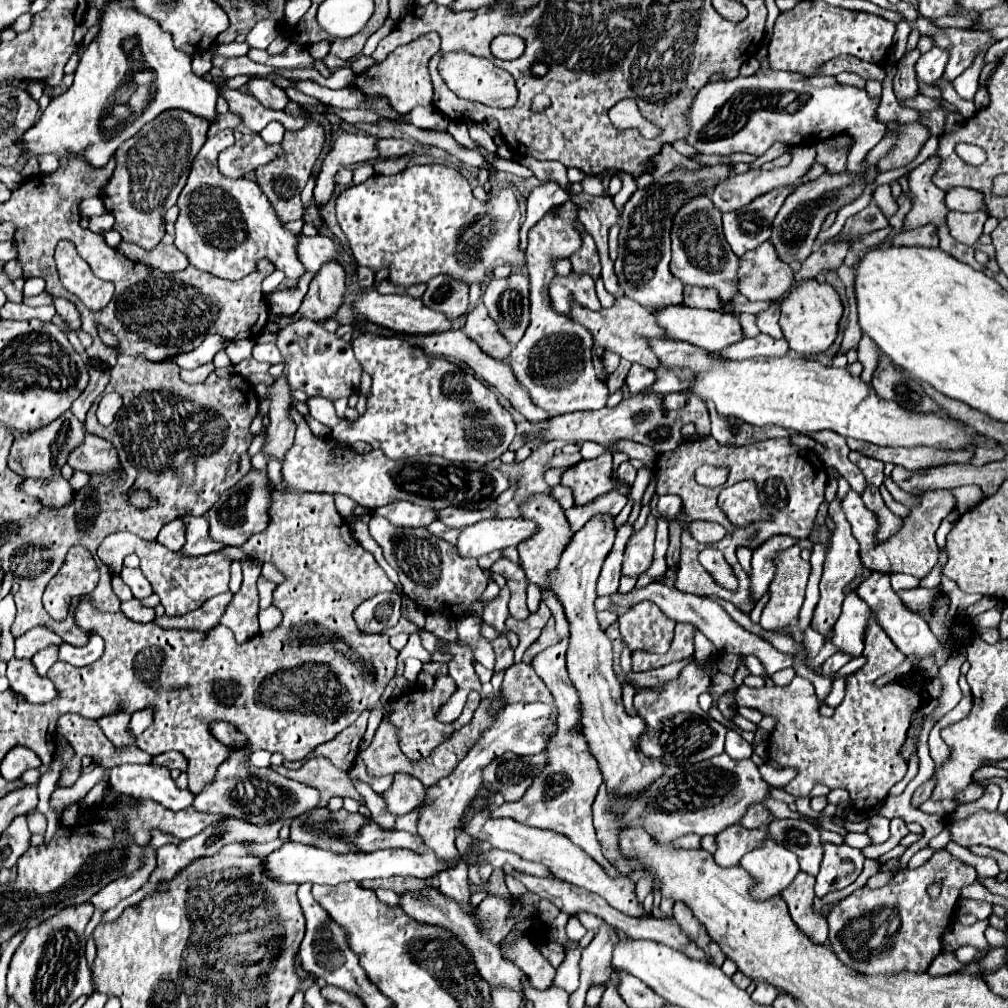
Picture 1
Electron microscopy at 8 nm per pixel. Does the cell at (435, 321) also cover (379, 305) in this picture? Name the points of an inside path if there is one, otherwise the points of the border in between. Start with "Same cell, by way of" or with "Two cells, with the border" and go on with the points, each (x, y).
Same cell, by way of (407, 311)

